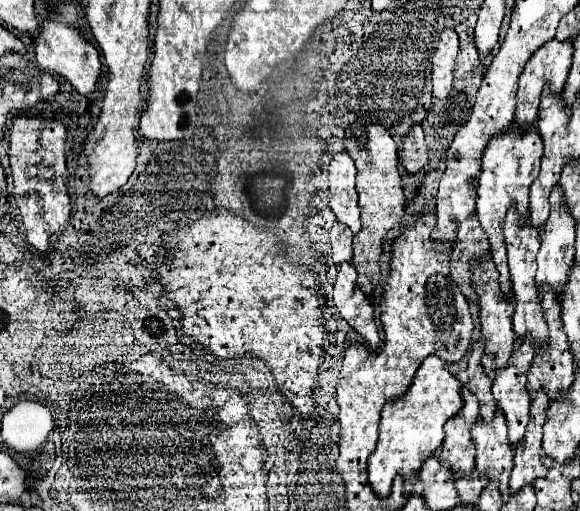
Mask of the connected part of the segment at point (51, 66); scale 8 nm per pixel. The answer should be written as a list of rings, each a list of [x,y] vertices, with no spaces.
[[[44,22],[38,38],[36,38],[36,60],[38,64],[48,64],[48,70],[52,74],[60,74],[76,88],[78,94],[90,96],[96,90],[98,76],[100,76],[100,56],[98,50],[86,42],[76,28],[70,28],[60,22]]]

